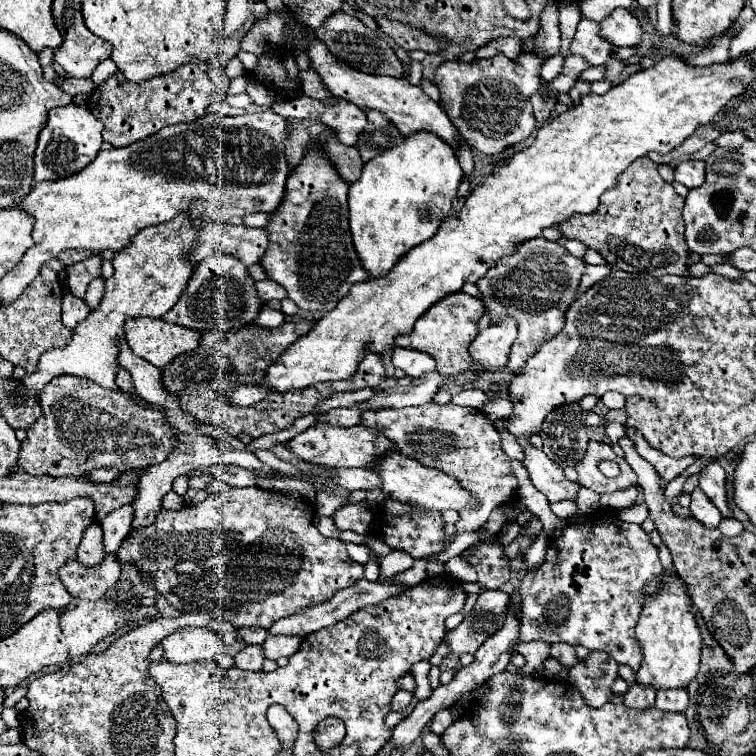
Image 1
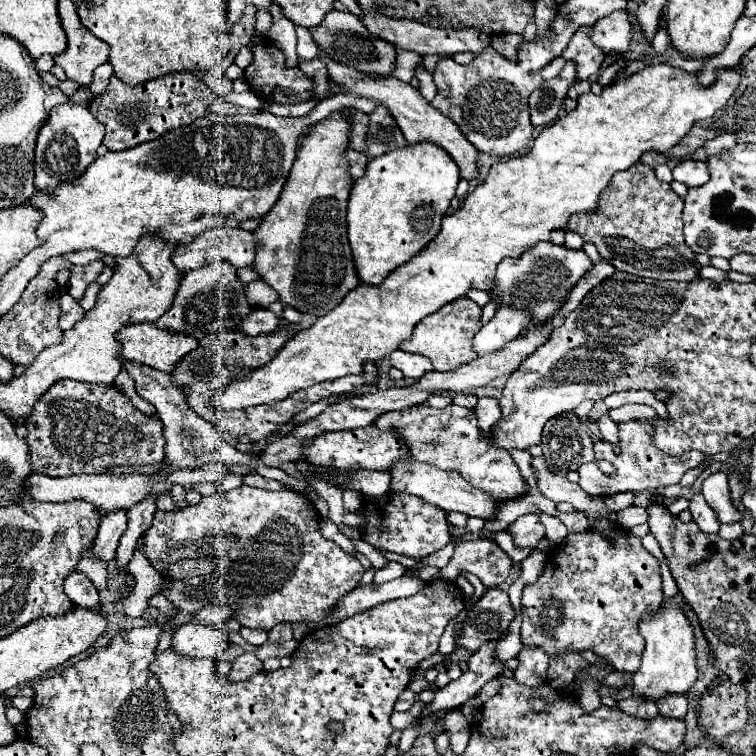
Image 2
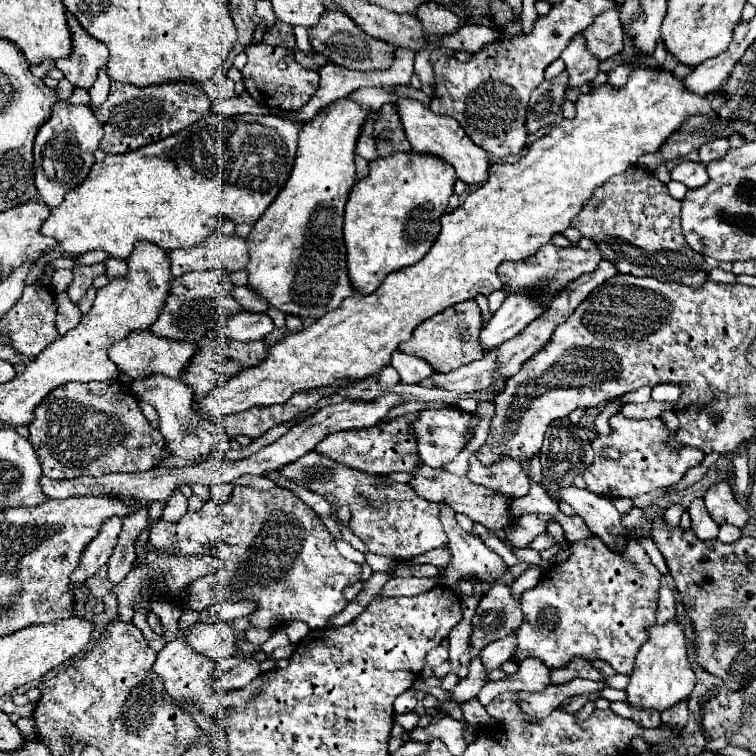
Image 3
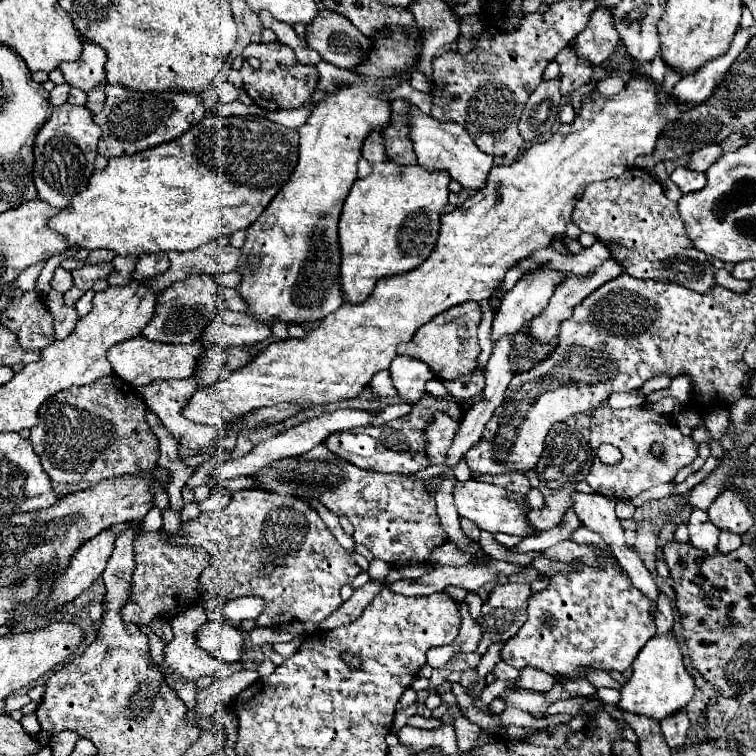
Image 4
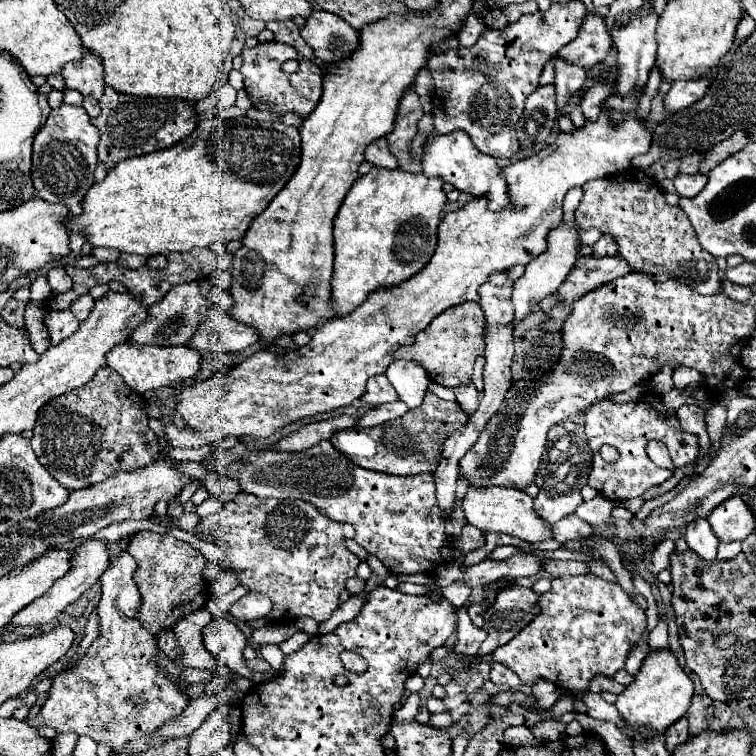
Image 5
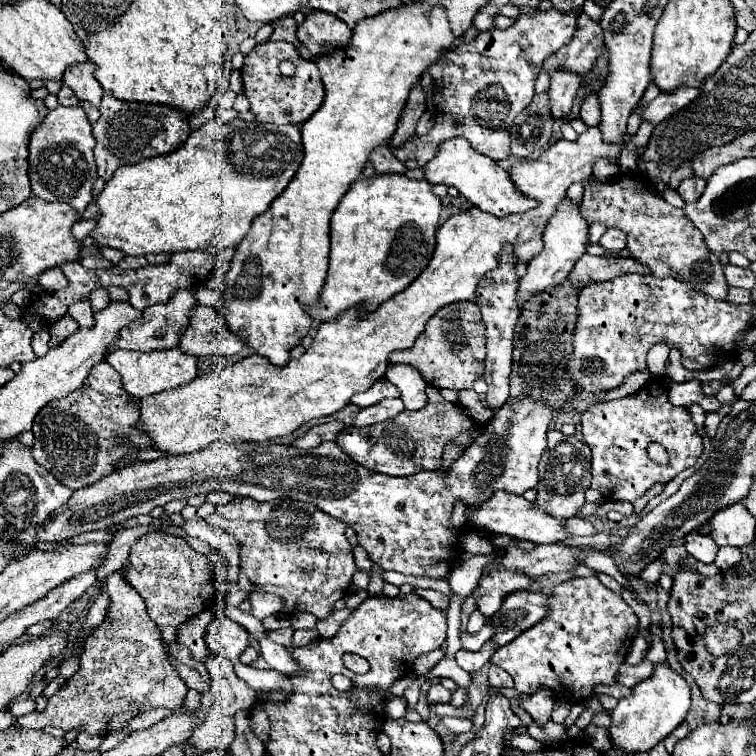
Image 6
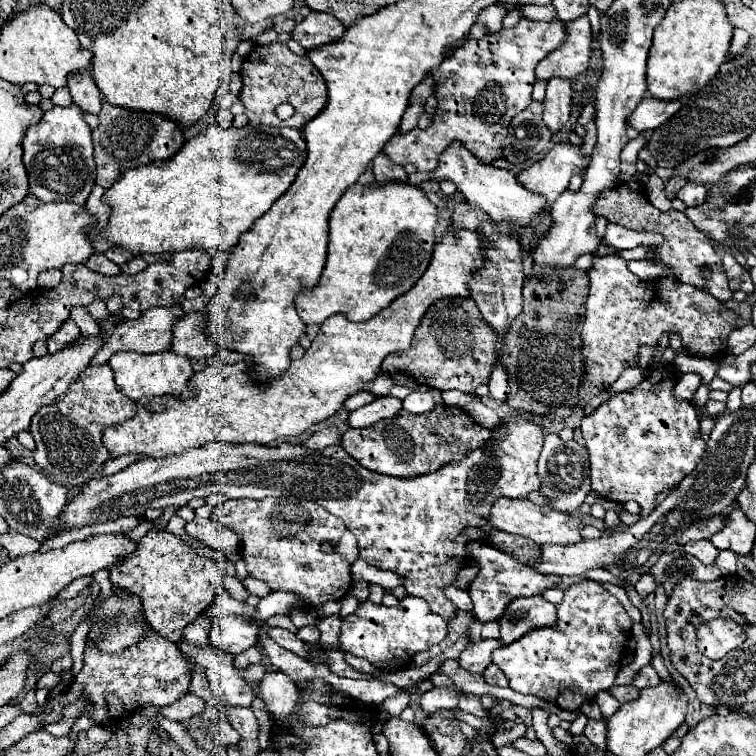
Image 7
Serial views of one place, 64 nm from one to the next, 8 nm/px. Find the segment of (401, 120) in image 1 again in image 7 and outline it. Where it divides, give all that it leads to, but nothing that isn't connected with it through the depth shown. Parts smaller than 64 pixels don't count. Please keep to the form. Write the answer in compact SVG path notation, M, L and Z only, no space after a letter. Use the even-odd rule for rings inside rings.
M452 144L452 148L448 148L448 152L440 154L440 162L438 162L438 168L432 172L432 178L434 180L448 178L448 180L456 182L456 186L460 188L460 192L464 194L468 204L480 206L484 212L490 214L490 218L494 222L510 222L514 234L518 234L522 228L530 226L534 230L534 236L542 238L552 228L552 218L548 214L544 214L544 210L546 210L544 196L538 196L538 194L532 194L530 190L526 190L510 170L500 170L490 164L480 164L476 160L476 156L472 156L462 144Z

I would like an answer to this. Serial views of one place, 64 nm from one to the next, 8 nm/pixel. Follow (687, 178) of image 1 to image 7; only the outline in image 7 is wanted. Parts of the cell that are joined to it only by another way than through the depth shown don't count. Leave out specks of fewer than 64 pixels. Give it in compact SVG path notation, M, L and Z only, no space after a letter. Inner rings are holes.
M684 184L676 196L686 206L698 206L706 200L706 188L700 188L700 184Z

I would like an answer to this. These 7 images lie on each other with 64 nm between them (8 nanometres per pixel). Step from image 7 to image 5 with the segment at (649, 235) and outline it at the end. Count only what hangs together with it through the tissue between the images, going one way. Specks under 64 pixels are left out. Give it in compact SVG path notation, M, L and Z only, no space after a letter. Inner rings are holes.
M604 234L596 244L594 244L594 256L614 256L618 252L616 240L610 234Z

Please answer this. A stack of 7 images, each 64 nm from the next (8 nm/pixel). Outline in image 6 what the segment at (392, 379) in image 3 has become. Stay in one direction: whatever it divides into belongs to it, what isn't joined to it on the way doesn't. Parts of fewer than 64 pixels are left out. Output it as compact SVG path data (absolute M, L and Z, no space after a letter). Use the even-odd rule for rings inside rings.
M382 378L382 380L376 380L370 390L366 390L362 394L354 394L350 398L350 404L358 406L358 408L366 408L366 406L370 406L374 402L380 402L384 398L398 398L398 396L400 396L398 388L394 384L390 384L388 380Z

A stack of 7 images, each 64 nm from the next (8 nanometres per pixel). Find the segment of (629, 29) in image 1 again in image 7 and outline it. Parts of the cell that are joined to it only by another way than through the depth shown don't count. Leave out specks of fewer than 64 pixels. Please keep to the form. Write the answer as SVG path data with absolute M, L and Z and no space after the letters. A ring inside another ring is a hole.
M576 18L566 24L566 38L554 52L542 58L536 66L536 80L576 78L586 70L592 54L592 30L588 18Z

